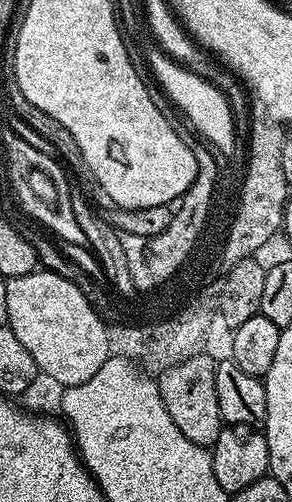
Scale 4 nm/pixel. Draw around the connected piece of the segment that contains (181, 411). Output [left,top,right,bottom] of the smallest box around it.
[157,351,225,446]

